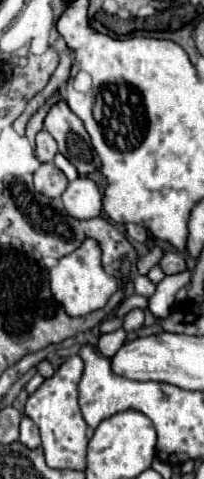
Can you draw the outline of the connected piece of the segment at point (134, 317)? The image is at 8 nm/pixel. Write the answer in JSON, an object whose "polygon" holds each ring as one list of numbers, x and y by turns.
{"polygon":[[134,309,124,317,124,329,126,331,138,331,144,323,144,311,142,309]]}

